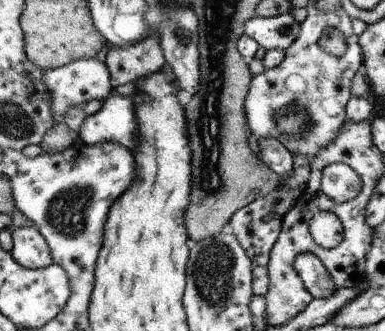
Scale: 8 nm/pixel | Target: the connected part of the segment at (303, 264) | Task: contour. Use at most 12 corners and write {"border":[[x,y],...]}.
{"border":[[302,253],[294,270],[312,298],[328,298],[335,287],[322,261]]}

